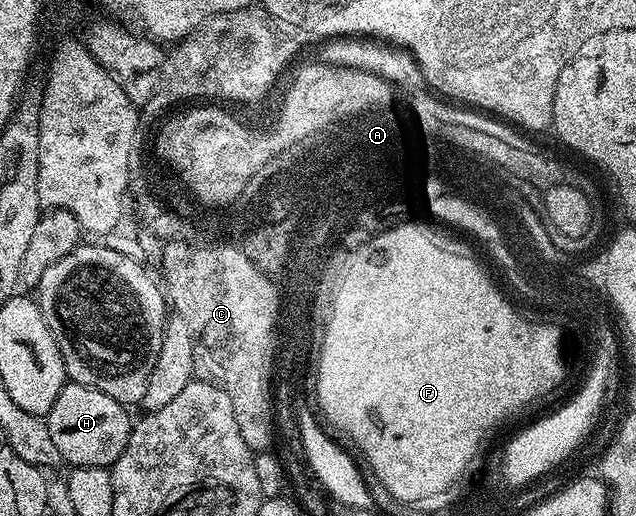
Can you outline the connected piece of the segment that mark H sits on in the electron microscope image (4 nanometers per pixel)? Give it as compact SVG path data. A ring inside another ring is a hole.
M69 381L65 383L55 398L51 411L46 415L46 421L50 428L50 436L53 437L54 444L58 447L61 459L71 467L102 467L110 468L121 458L129 442L131 434L132 419L130 420L127 407L113 397L108 396L92 386L82 385L81 382Z

